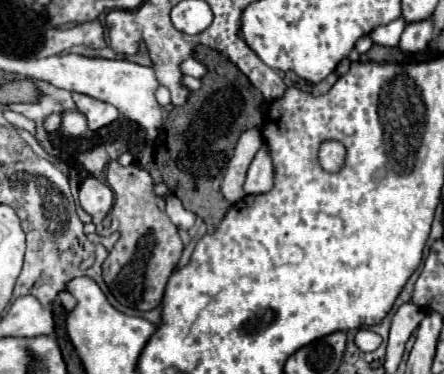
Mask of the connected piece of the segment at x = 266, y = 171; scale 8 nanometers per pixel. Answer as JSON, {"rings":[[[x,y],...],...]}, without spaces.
{"rings":[[[263,146],[247,172],[247,180],[245,180],[245,194],[263,194],[269,192],[273,188],[275,182],[275,168],[273,168],[273,160],[271,160],[271,152],[267,146]]]}

